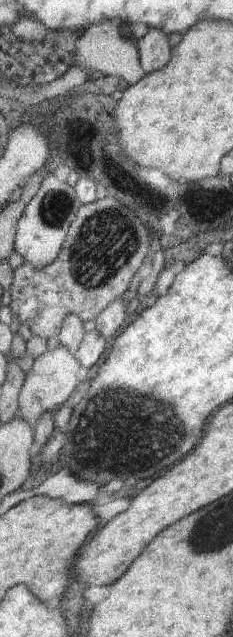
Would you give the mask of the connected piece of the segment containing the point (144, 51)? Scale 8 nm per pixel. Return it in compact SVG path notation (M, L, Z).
M147 29L143 37L135 40L138 60L146 74L165 67L171 51L167 36L159 29Z

